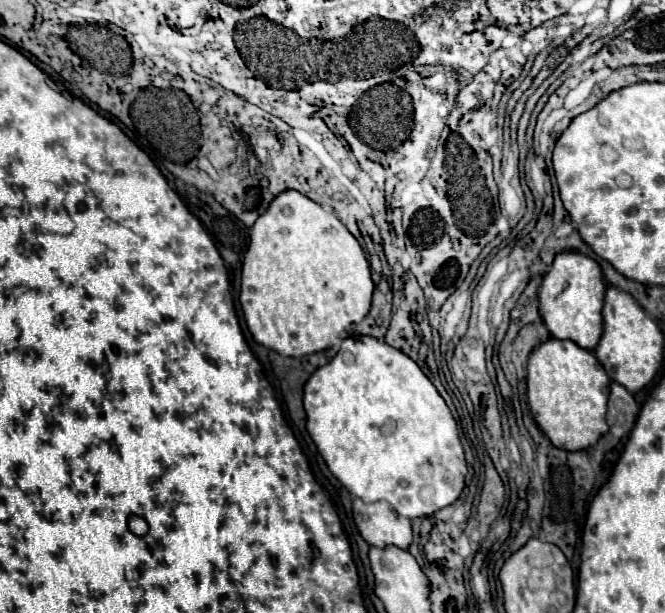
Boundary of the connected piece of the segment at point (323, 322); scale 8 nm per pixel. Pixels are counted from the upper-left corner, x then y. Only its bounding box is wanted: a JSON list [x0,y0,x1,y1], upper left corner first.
[241,190,373,356]

